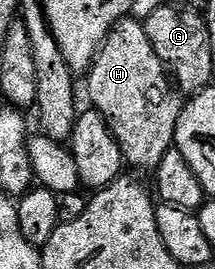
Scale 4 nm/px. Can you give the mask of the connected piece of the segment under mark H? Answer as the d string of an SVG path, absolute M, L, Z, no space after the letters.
M133 18L120 20L96 54L94 65L90 67L85 80L90 100L94 103L91 104L93 111L100 113L104 122L108 122L108 126L114 131L115 138L120 142L123 161L129 167L131 164L132 167L139 168L134 169L139 173L153 173L160 166L160 158L164 158L164 154L168 154L168 150L174 147L176 122L180 122L184 96L176 87L166 63L160 58L160 54L156 54L152 42L148 42L145 23Z

